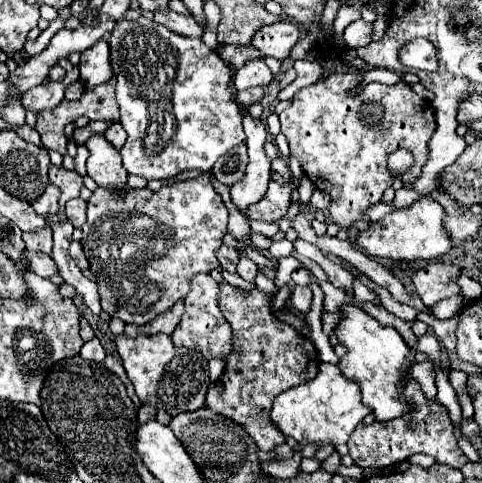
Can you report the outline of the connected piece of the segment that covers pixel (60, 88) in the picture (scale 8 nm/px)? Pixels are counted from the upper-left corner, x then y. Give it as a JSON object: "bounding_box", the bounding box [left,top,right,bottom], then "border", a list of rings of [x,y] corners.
{"bounding_box":[21,65,79,113],"border":[[[73,65],[71,71],[65,73],[65,77],[61,81],[49,81],[49,83],[41,83],[37,87],[33,87],[31,91],[27,91],[21,97],[23,107],[39,113],[43,109],[51,109],[55,105],[61,103],[61,99],[65,97],[65,89],[75,83],[79,79],[79,67]]]}

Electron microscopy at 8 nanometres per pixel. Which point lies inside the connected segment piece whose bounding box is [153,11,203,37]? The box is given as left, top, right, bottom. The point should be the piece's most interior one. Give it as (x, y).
(183, 24)

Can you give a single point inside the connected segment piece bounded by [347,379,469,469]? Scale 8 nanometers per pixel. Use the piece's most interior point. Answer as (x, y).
(426, 428)

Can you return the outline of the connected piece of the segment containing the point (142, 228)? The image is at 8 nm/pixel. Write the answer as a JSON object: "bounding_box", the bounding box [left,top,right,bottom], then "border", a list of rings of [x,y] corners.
{"bounding_box":[81,171,227,325],"border":[[[211,171],[159,191],[151,191],[147,187],[125,191],[97,187],[89,199],[87,221],[81,229],[81,245],[89,261],[89,269],[97,277],[95,283],[101,293],[103,311],[125,323],[145,325],[187,295],[191,289],[191,275],[209,273],[219,267],[217,249],[223,245],[223,237],[227,233],[227,207],[211,185]]]}

